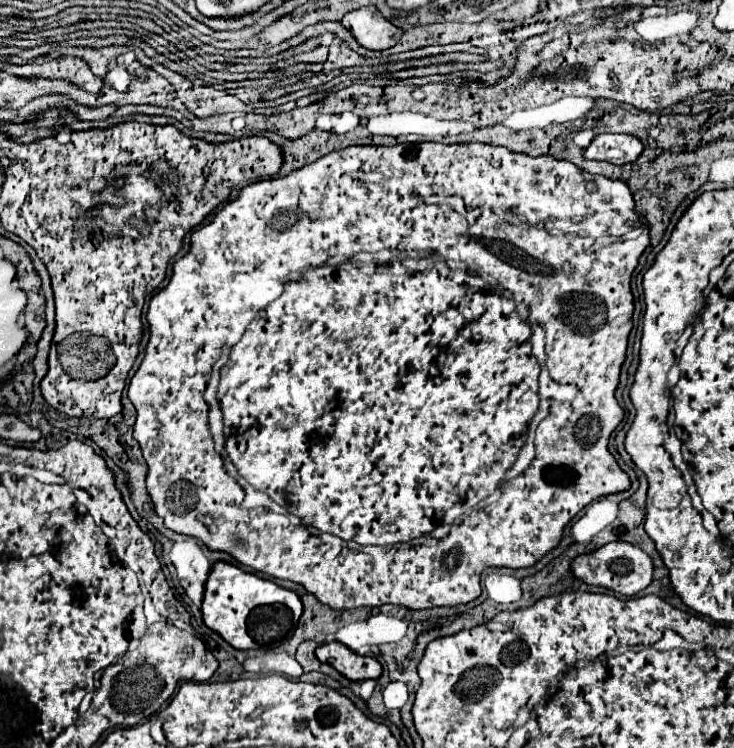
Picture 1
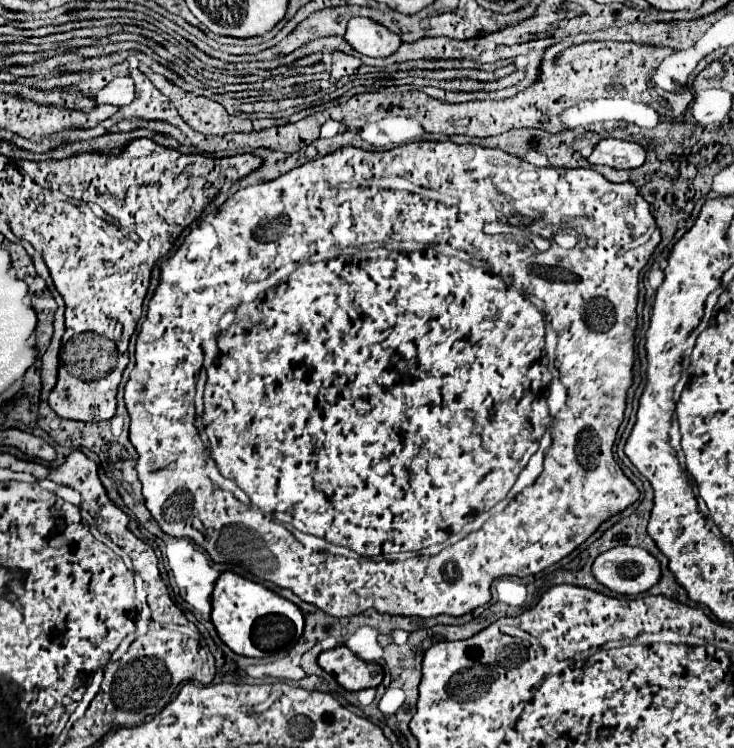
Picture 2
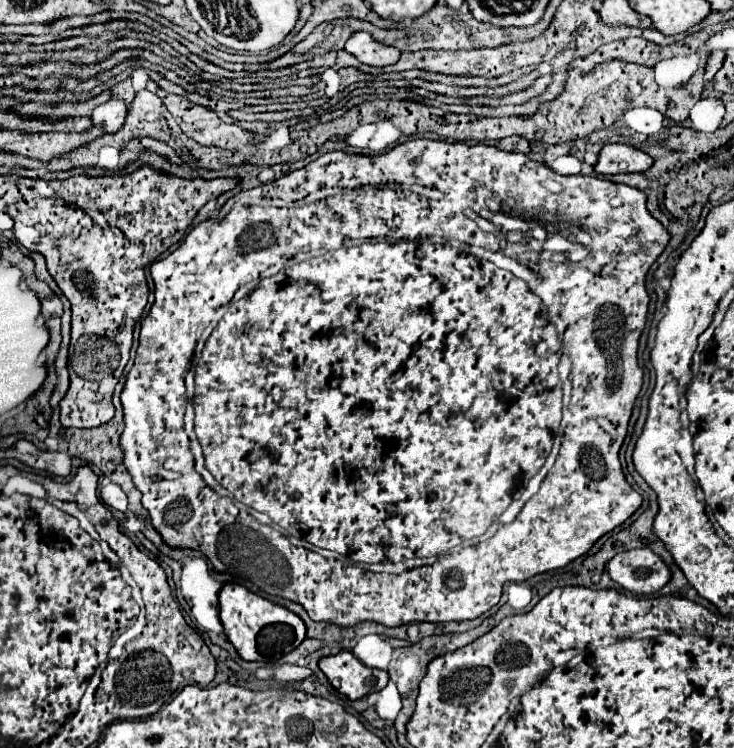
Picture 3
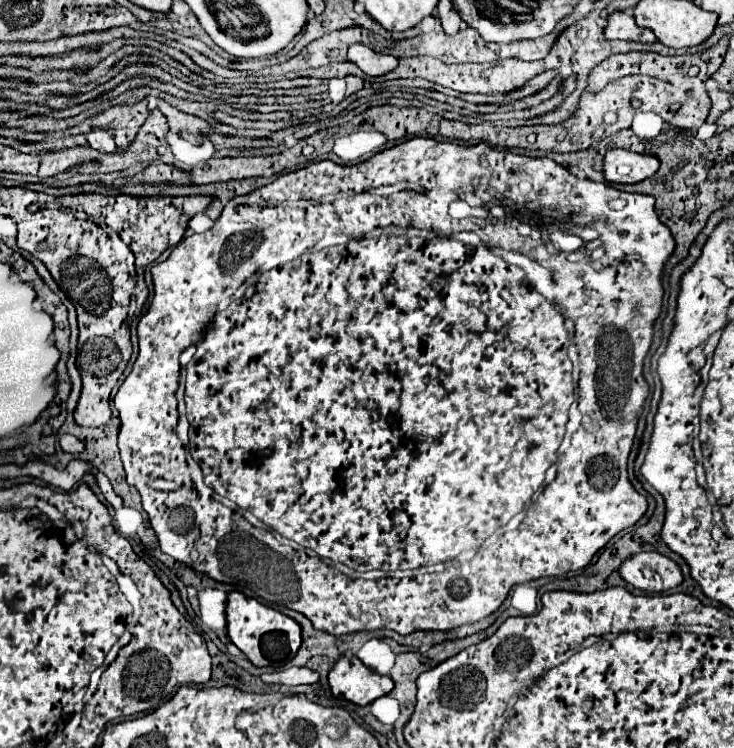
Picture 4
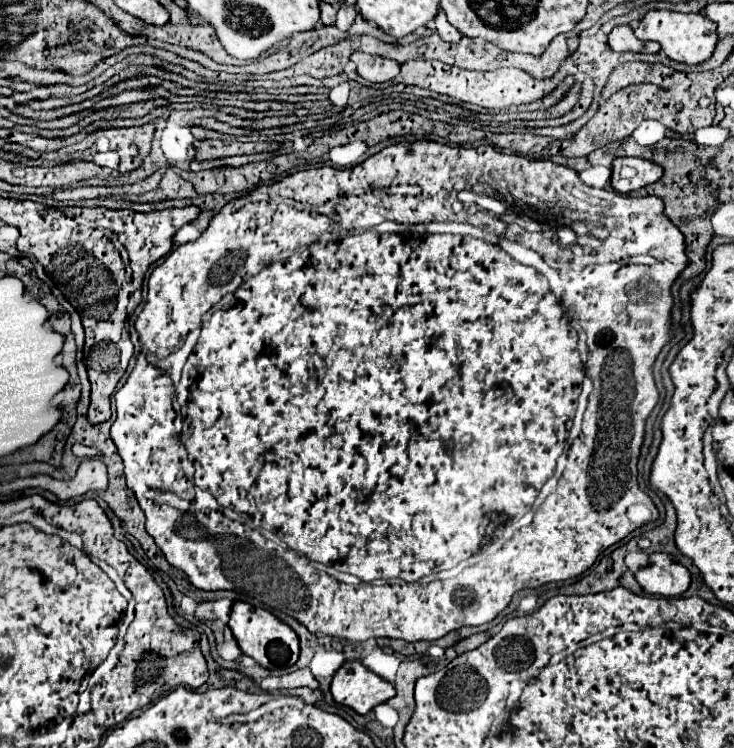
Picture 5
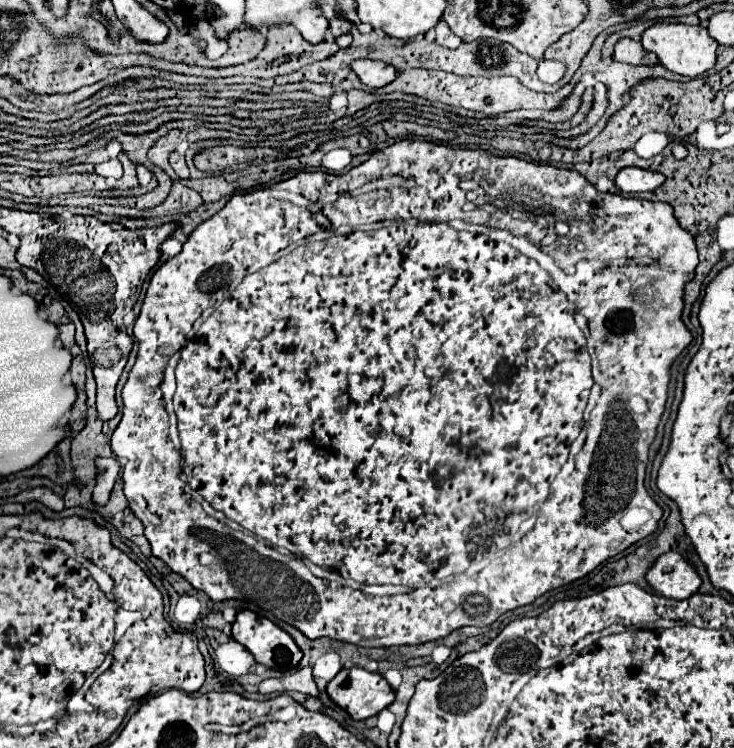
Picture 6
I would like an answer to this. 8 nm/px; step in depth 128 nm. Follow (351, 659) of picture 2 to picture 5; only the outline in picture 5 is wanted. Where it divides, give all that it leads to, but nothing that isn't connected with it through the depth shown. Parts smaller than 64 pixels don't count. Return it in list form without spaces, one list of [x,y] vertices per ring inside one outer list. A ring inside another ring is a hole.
[[[358,660],[344,662],[332,678],[332,696],[338,704],[352,708],[358,714],[368,714],[382,702],[396,696],[390,682],[382,680]]]

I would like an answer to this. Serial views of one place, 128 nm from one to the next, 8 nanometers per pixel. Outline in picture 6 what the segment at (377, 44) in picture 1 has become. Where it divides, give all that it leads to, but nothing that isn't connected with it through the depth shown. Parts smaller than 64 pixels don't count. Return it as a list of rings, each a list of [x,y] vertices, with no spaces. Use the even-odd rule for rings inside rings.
[[[354,60],[352,70],[360,78],[360,82],[370,88],[382,88],[396,78],[396,70],[390,64],[376,60]]]

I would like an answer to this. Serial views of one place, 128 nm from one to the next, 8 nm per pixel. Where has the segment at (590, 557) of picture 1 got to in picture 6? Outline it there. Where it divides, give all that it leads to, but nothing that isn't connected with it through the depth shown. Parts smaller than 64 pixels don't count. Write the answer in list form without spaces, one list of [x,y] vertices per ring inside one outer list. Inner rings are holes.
[[[678,552],[662,554],[646,574],[654,592],[666,598],[690,598],[698,592],[702,578]]]

